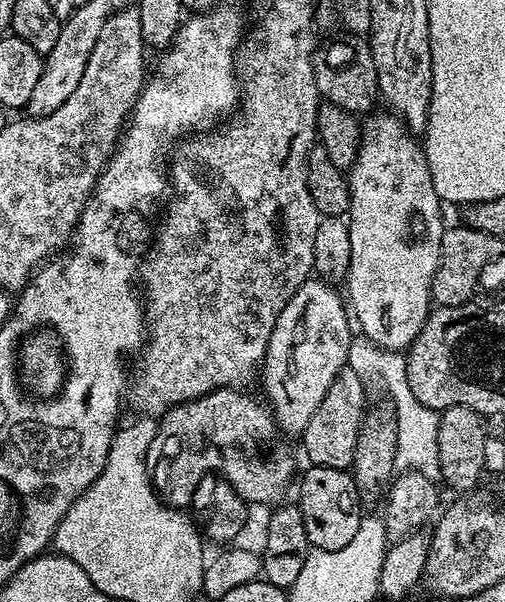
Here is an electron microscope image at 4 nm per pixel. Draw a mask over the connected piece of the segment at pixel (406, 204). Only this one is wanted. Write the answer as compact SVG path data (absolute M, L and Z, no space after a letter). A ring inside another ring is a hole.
M388 114L389 116L377 115L370 115L364 121L361 130L361 149L357 155L357 160L347 172L347 179L349 181L349 211L347 213L347 220L349 233L351 234L351 262L349 263L349 275L347 277L349 296L347 292L347 300L351 305L351 312L355 317L356 327L357 324L361 327L360 335L379 348L400 353L402 350L408 349L409 345L413 343L413 339L419 334L419 330L423 330L425 320L430 314L431 297L433 295L433 276L437 272L437 263L439 262L439 254L441 253L441 236L445 233L447 224L446 221L441 221L443 202L435 194L435 182L431 180L431 170L425 157L424 147L418 141L417 144L413 141L416 140L414 133L407 129L406 124L400 116L396 114Z

